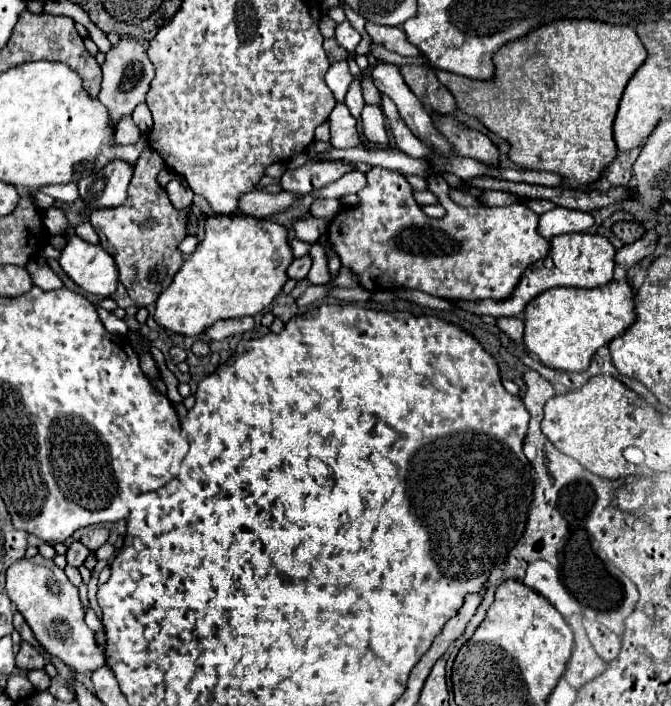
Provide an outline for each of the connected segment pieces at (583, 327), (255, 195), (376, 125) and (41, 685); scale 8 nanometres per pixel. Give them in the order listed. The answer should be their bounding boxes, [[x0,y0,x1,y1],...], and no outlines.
[[523,280,635,372],[237,190,297,218],[361,104,389,144],[27,670,51,690]]

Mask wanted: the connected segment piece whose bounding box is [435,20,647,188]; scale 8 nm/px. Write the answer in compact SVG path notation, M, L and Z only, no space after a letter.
M559 20L541 26L521 40L505 44L495 54L493 80L477 82L459 74L435 70L439 82L449 88L457 100L457 108L477 118L489 132L509 142L509 158L519 168L545 170L561 176L565 186L587 186L601 178L603 170L615 160L617 144L613 140L613 120L621 94L647 58L639 36L631 26L605 24L595 20Z

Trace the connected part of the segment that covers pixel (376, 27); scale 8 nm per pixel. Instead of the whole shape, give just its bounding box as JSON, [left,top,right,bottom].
[365,22,419,56]

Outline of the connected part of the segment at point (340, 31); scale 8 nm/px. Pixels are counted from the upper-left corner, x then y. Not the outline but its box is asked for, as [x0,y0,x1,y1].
[335,22,361,50]

